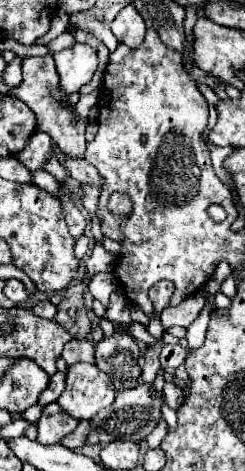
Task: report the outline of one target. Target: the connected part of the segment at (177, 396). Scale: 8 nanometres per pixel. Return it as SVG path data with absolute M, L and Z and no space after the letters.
M166 383L166 385L164 385L164 395L166 395L168 405L170 405L172 409L178 409L178 407L182 405L184 393L182 393L182 389L176 389L174 383Z

